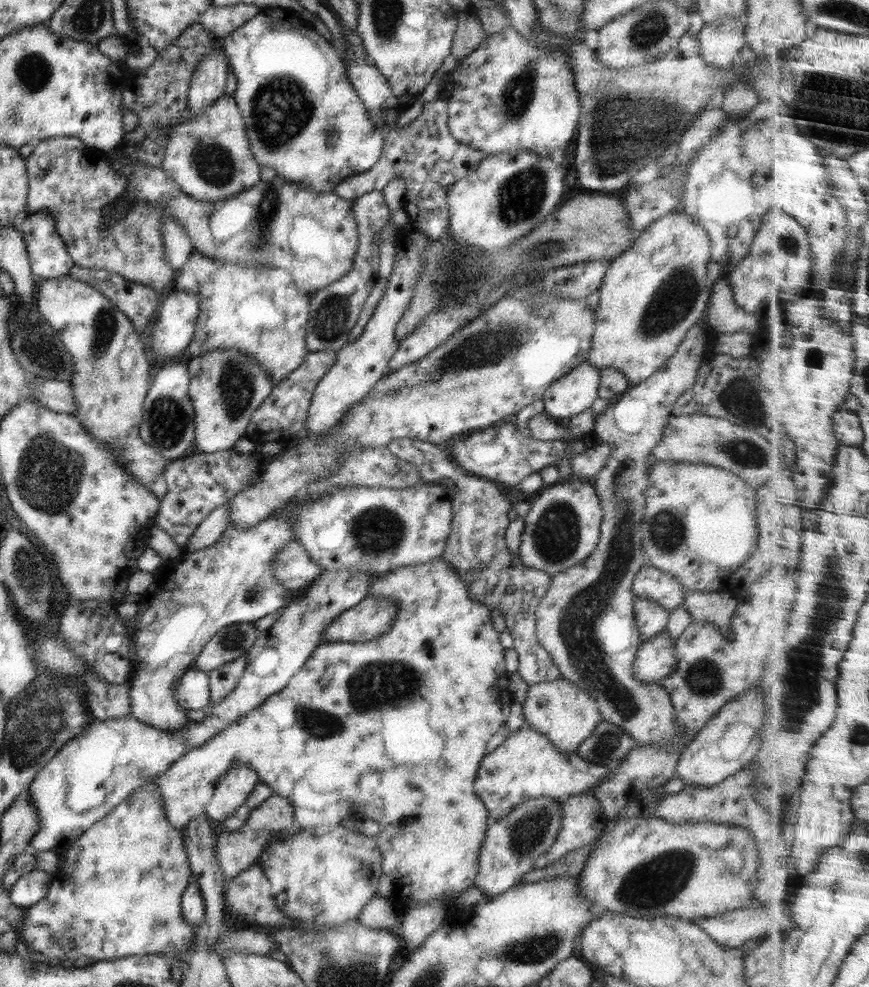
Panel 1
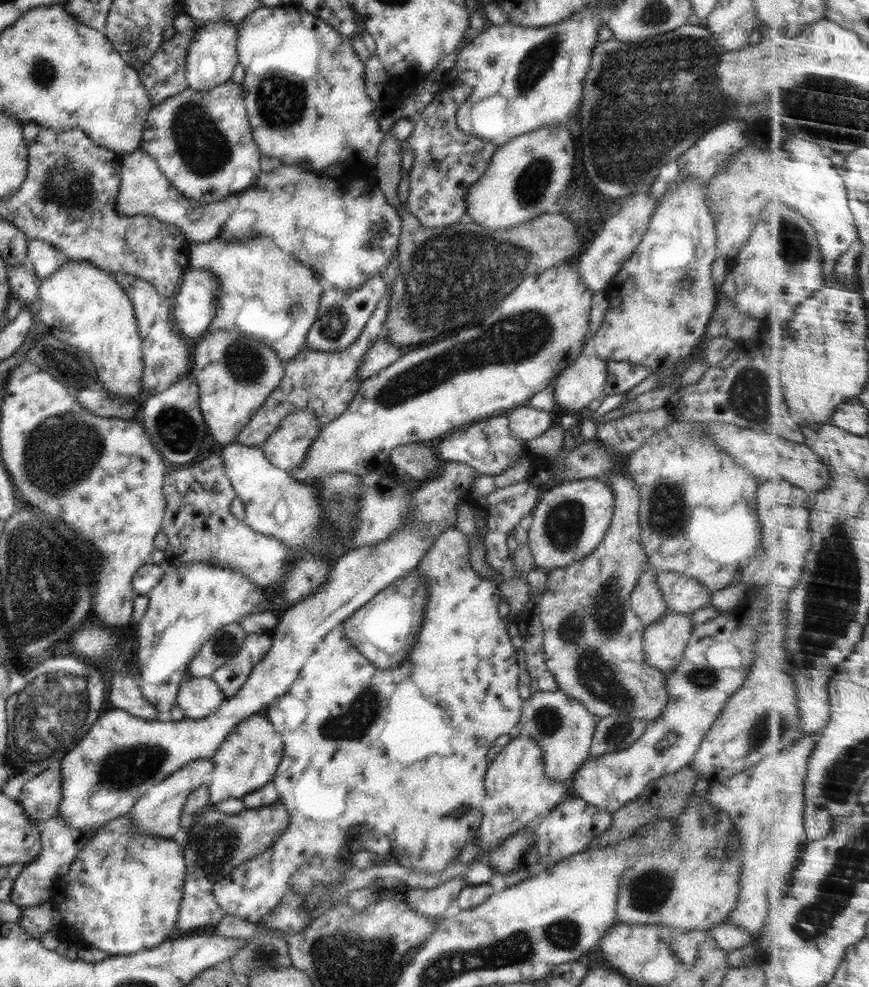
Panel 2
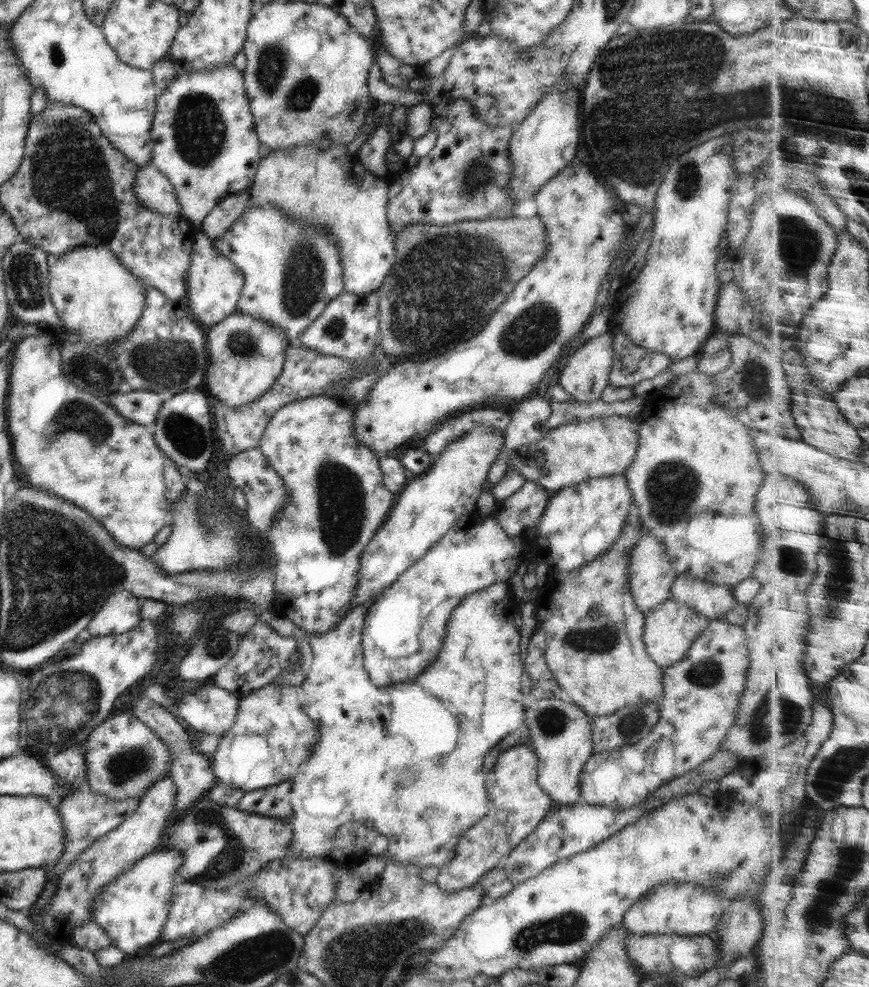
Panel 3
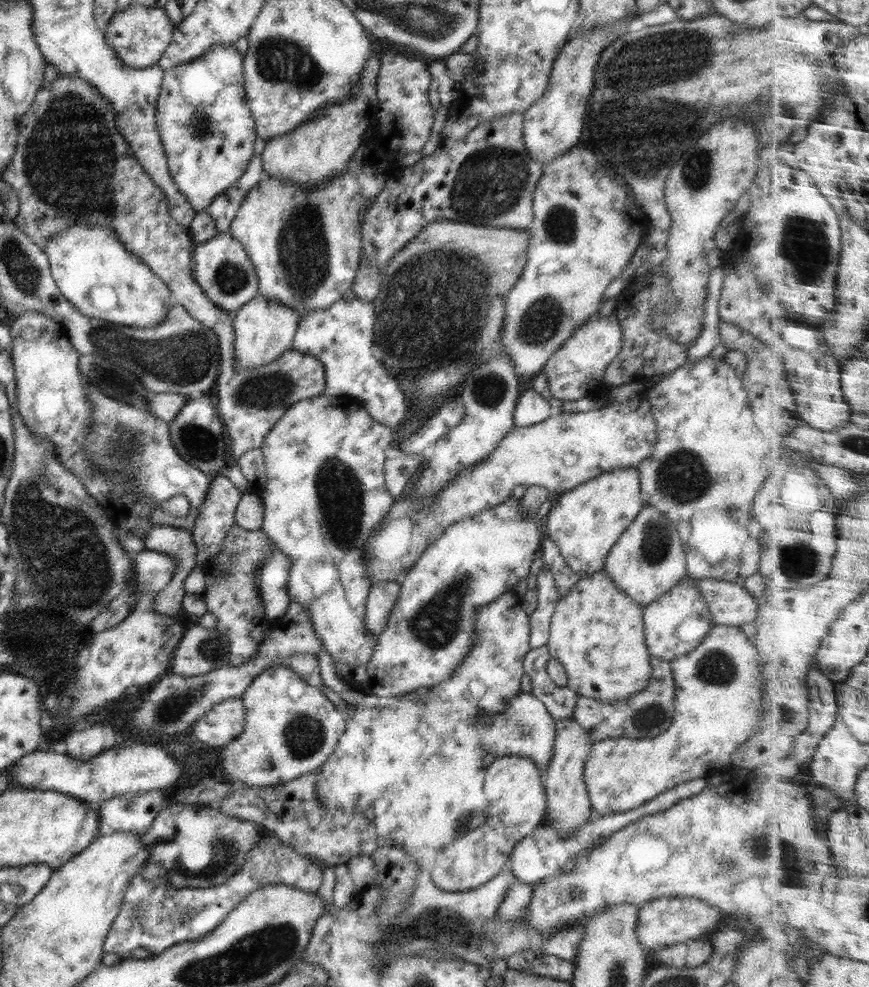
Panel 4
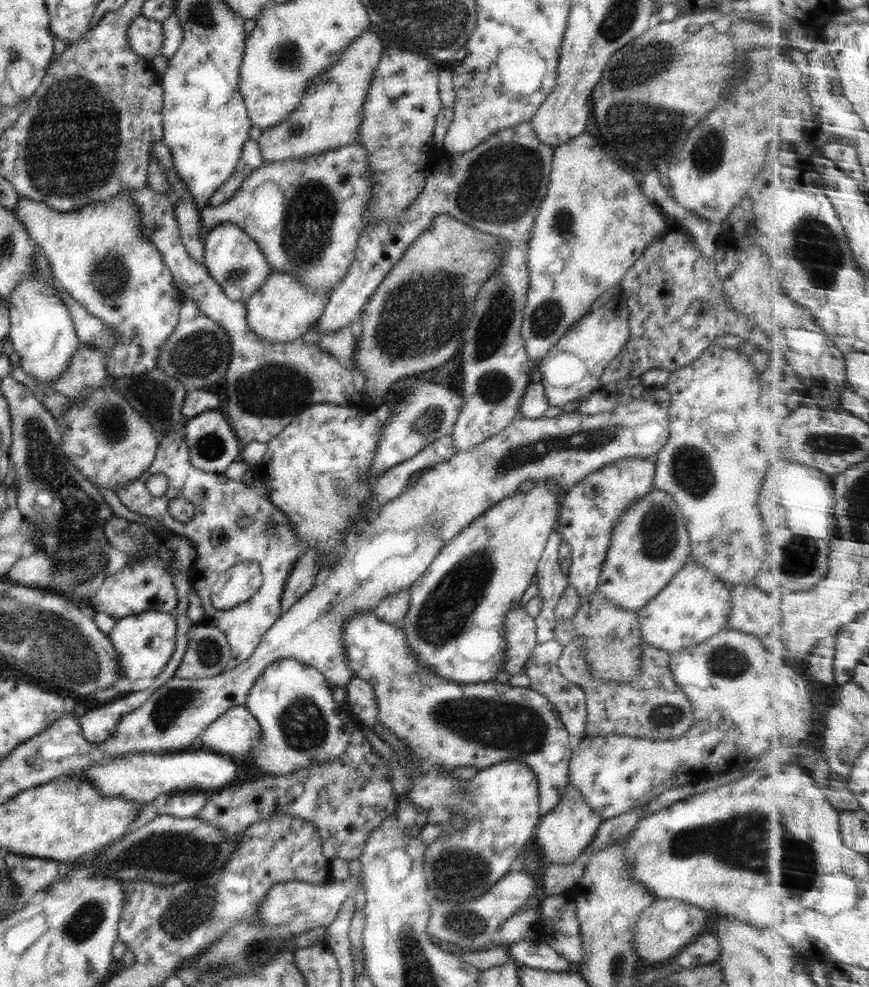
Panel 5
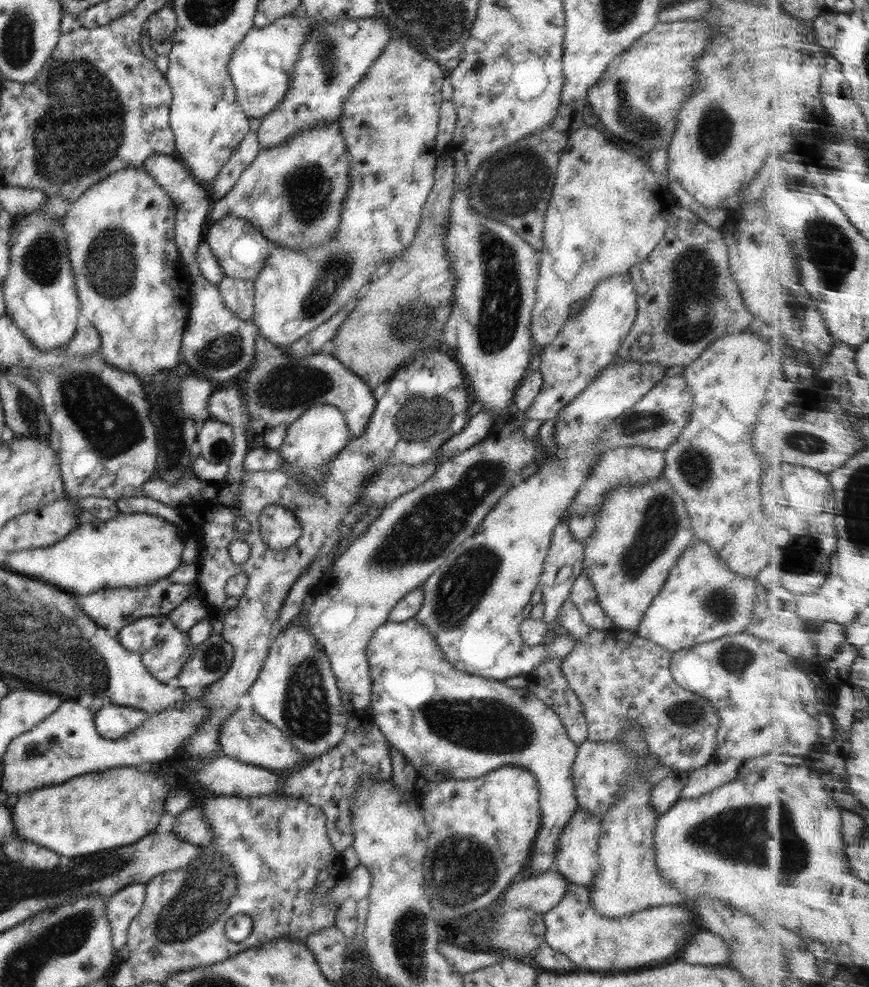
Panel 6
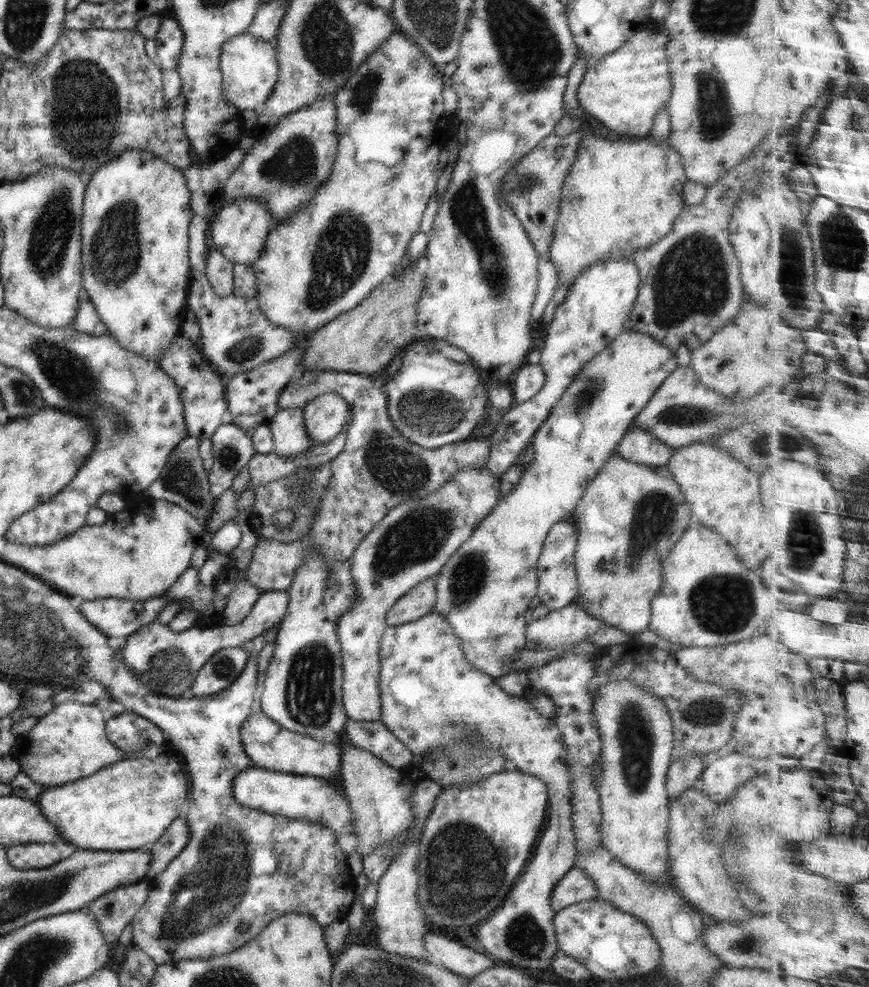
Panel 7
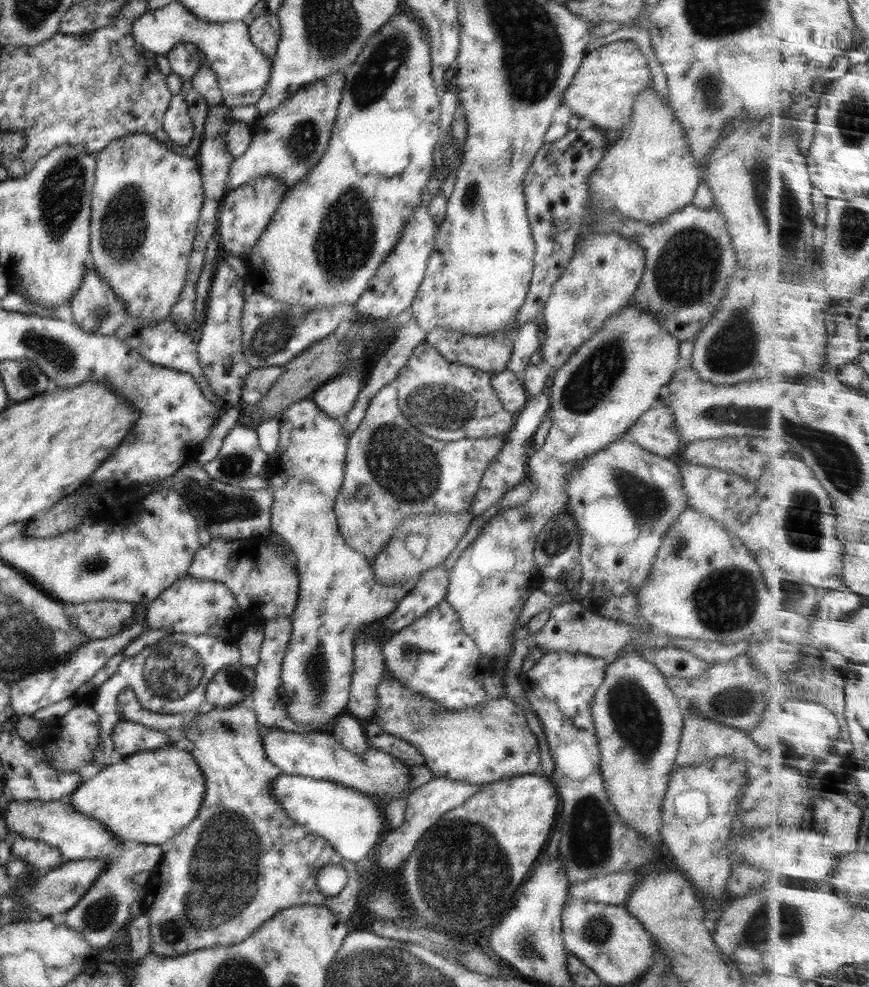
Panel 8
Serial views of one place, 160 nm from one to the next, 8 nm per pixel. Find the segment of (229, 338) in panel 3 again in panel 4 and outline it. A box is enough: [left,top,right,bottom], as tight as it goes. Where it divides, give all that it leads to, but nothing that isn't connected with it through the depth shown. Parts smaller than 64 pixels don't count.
[233,294,300,368]

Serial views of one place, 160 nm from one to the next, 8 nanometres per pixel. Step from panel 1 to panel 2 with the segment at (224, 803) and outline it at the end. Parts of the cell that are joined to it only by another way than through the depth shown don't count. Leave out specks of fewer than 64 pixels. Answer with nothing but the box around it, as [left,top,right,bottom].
[208,707,285,806]

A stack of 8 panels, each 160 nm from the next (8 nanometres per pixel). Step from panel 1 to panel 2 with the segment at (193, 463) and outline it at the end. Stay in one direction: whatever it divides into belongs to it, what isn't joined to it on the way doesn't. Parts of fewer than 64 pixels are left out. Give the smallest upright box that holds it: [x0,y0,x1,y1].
[161,454,293,587]

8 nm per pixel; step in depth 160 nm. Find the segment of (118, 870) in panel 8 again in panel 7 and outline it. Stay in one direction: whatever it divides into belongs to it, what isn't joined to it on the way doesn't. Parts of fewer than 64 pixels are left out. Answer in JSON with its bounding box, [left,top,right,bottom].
[86,880,149,946]

